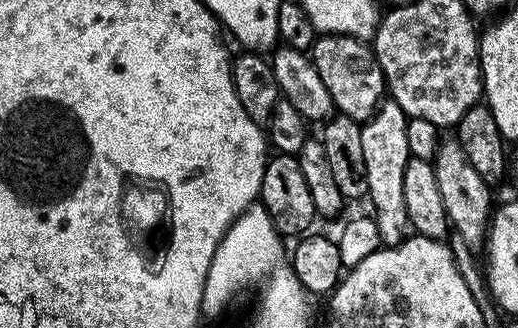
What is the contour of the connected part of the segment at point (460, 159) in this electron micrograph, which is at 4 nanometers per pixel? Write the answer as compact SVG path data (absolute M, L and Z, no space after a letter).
M455 139L441 140L440 146L436 149L434 164L438 179L438 191L442 195L442 207L446 207L449 226L462 233L463 238L466 239L466 246L470 249L473 251L483 250L494 212L493 190L482 179L482 175L478 175L478 171L474 171L470 159L466 159L466 151L462 151L460 142Z

